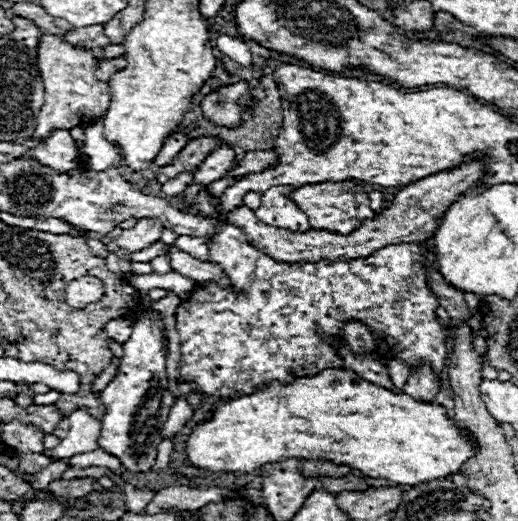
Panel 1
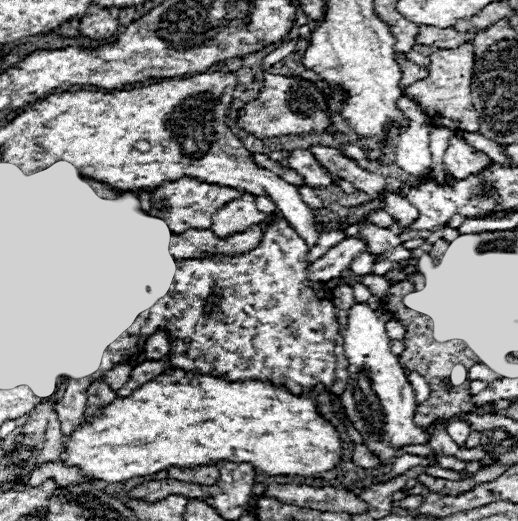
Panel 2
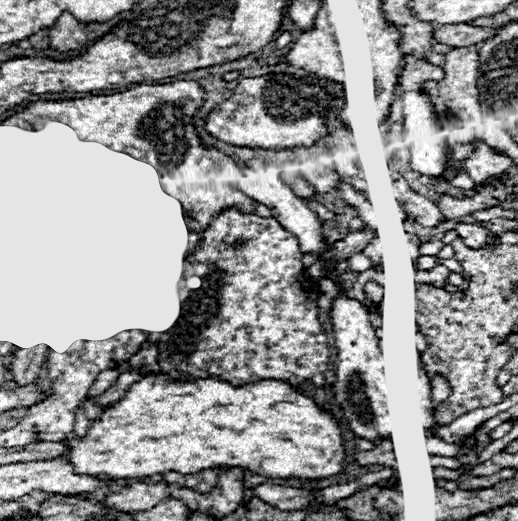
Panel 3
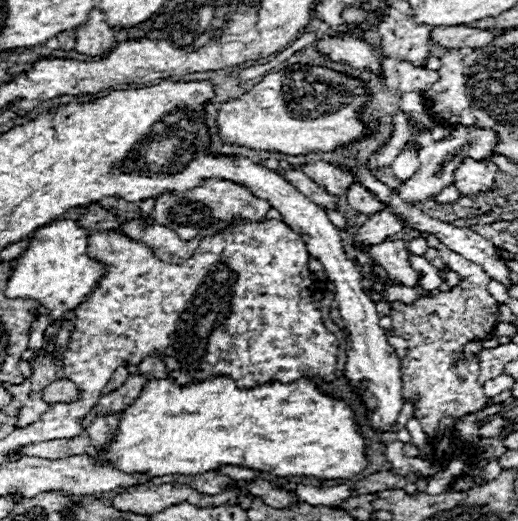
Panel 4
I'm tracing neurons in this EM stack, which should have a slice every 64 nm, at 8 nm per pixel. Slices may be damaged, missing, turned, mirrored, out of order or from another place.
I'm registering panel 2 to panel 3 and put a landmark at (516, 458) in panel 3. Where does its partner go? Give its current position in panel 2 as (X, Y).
(495, 462)

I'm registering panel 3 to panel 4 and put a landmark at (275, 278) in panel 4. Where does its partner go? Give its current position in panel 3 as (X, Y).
(268, 279)

